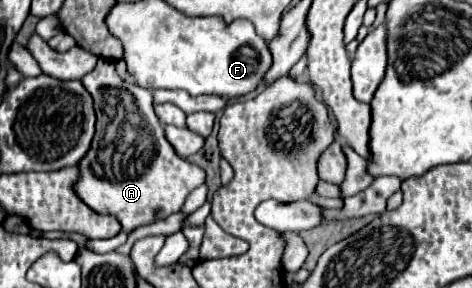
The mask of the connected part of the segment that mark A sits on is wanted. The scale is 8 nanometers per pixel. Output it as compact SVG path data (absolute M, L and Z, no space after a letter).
M98 59L98 65L92 73L82 79L84 87L94 97L96 109L96 135L92 141L90 151L80 161L80 179L76 183L76 195L96 213L112 215L120 221L122 231L130 233L136 227L150 225L158 219L166 219L172 213L178 213L188 193L192 193L198 185L206 181L206 173L202 167L188 163L168 143L164 137L164 127L154 111L154 97L150 89L142 89L136 83L126 83L118 77L114 69L114 61Z

